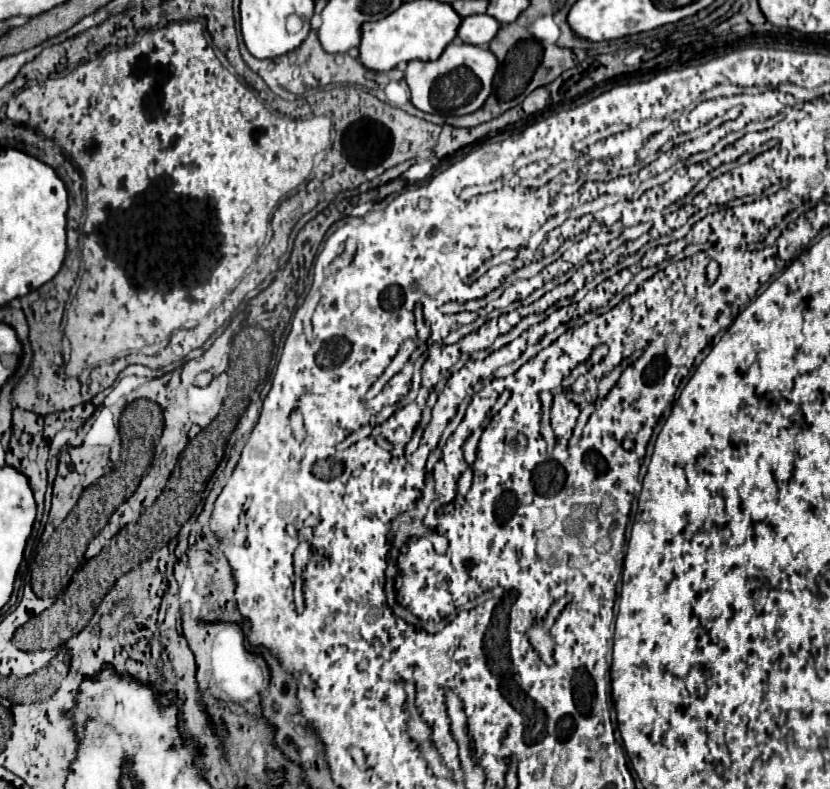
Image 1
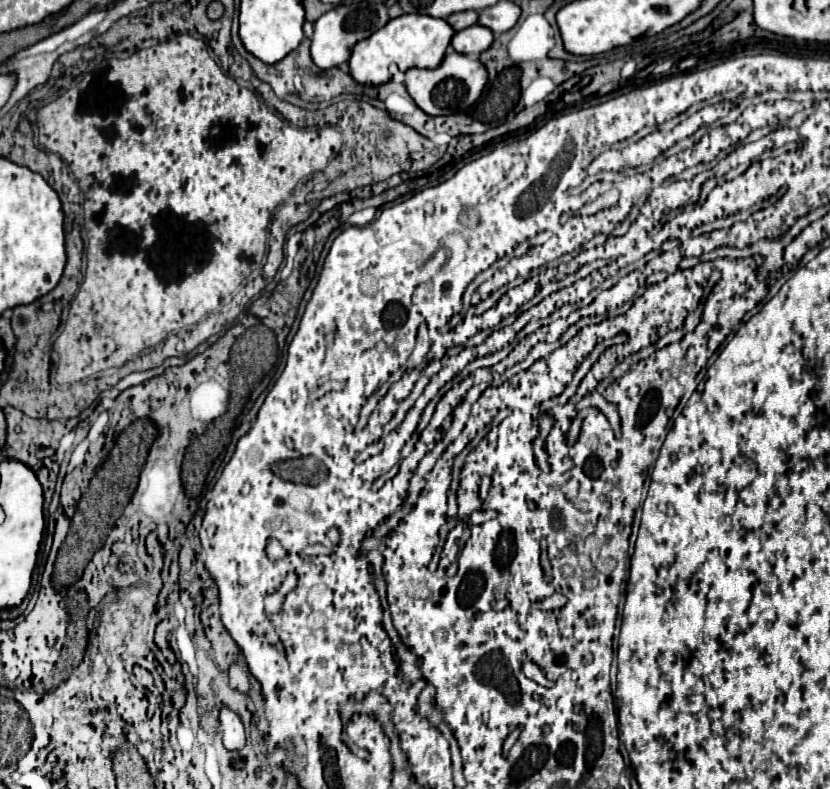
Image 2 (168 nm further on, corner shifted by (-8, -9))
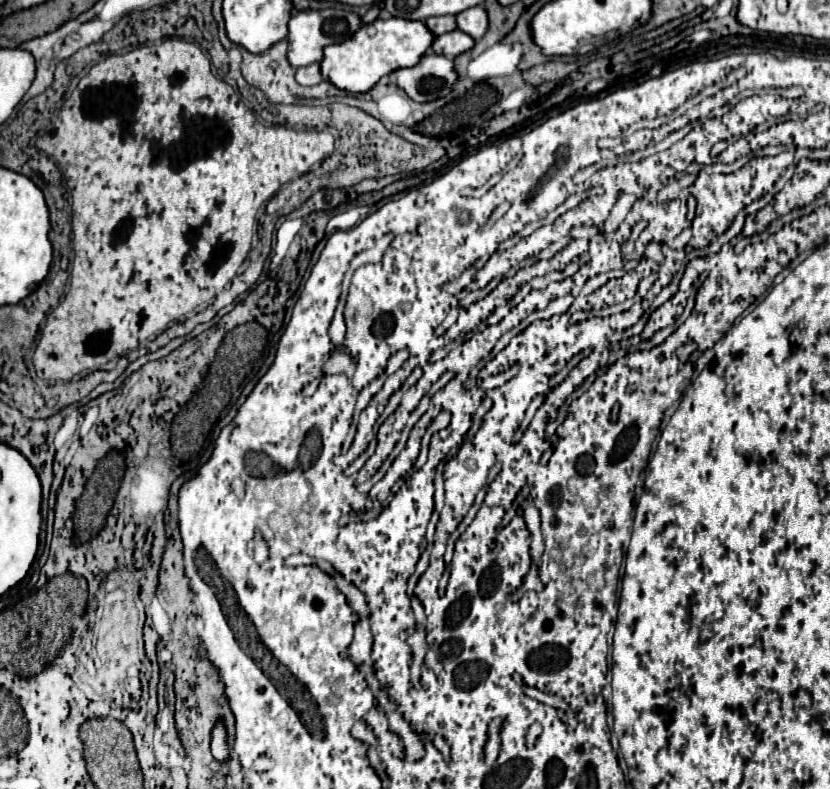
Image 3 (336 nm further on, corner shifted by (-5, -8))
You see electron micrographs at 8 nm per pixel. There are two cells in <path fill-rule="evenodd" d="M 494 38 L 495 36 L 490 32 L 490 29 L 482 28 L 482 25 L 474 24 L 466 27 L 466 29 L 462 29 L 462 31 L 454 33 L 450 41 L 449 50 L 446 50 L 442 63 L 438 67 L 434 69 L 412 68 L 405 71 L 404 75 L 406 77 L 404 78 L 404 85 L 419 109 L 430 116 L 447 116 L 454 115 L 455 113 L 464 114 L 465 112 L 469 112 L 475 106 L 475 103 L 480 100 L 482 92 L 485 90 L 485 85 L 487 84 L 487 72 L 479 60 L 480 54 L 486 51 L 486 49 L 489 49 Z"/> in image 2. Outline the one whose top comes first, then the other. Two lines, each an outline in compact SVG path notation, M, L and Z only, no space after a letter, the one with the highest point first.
M474 24L462 31L454 33L450 41L453 51L462 55L480 55L492 45L495 36L490 29L482 28L482 25Z
M449 48L438 67L405 71L404 85L419 109L430 116L464 114L480 100L487 84L487 72L479 59L480 55L462 55Z

